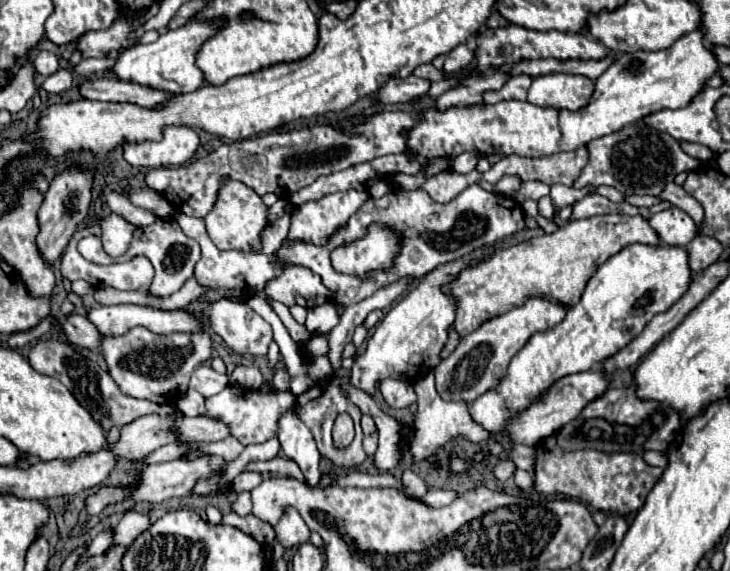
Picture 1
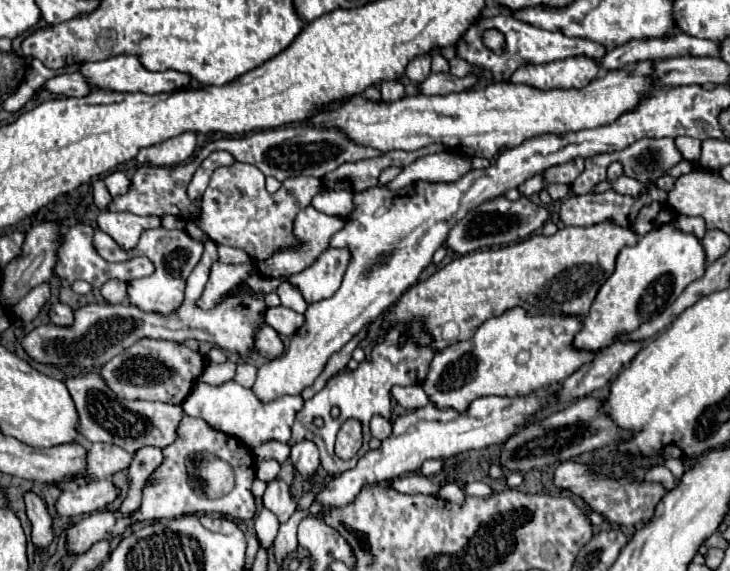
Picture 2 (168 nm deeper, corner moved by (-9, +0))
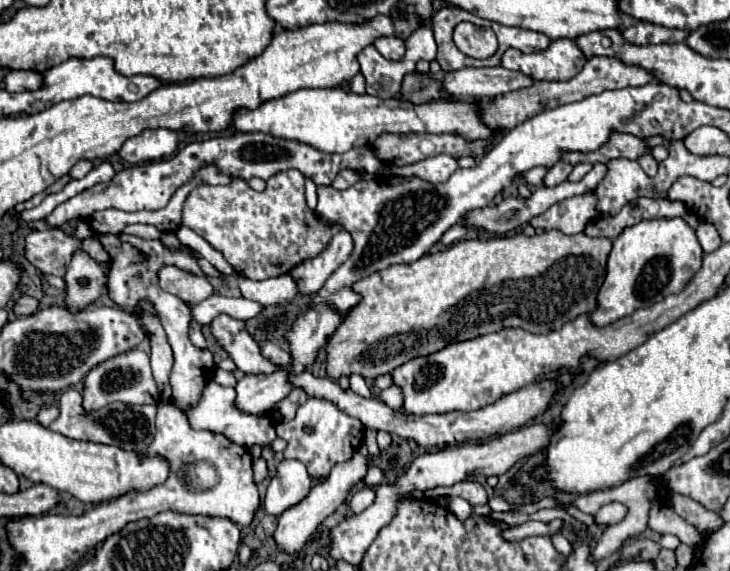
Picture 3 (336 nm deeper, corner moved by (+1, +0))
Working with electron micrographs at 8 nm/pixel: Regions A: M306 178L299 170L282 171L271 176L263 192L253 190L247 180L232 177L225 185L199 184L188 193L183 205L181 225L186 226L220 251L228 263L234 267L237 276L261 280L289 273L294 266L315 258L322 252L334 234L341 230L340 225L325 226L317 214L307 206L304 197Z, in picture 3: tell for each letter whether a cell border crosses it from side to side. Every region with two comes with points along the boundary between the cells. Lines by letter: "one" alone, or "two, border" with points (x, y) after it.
A: one

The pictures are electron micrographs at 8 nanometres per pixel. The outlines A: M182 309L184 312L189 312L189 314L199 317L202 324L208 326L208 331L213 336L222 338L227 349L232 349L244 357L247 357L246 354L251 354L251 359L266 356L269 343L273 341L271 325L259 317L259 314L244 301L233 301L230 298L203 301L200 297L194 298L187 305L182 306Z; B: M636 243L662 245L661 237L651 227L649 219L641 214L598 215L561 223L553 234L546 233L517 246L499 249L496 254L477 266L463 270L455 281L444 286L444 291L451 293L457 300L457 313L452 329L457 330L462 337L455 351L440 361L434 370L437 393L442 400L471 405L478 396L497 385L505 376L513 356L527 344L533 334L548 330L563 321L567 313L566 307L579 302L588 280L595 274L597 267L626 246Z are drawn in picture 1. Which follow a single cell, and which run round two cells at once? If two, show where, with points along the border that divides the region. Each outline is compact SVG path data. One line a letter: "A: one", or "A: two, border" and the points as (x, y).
A: one
B: two, border (566, 306), (546, 297), (531, 297), (522, 304), (483, 321), (473, 331), (462, 336)

